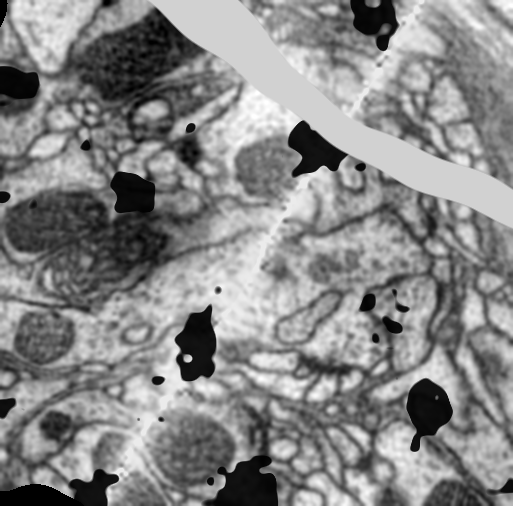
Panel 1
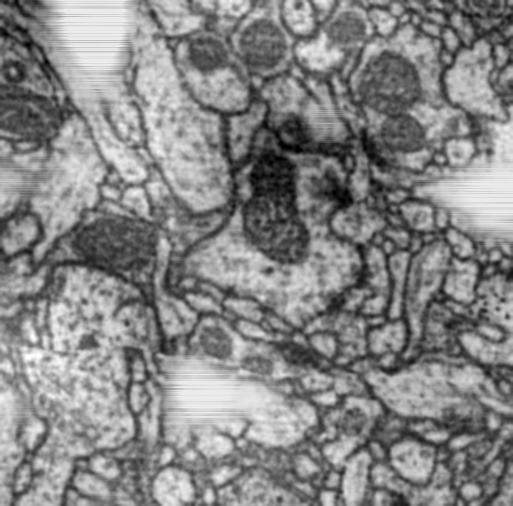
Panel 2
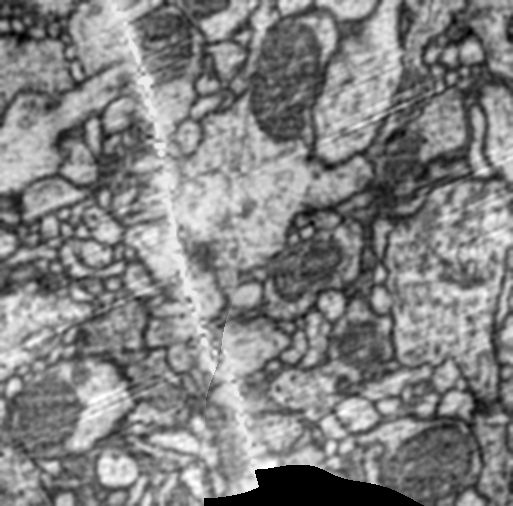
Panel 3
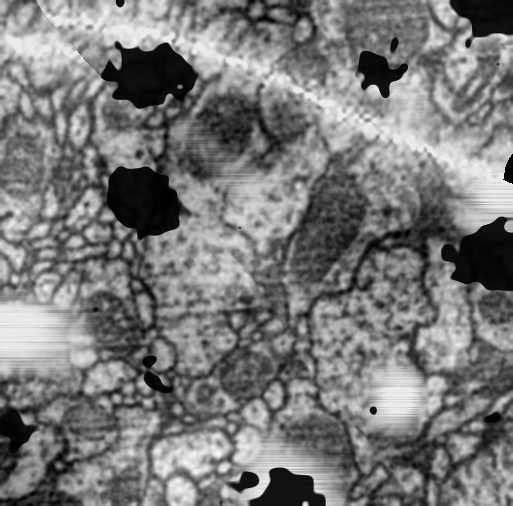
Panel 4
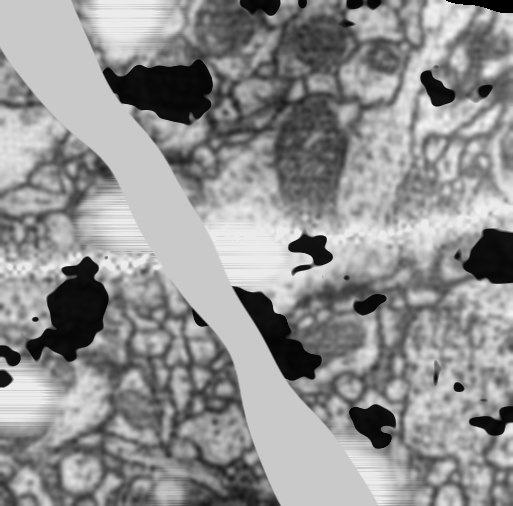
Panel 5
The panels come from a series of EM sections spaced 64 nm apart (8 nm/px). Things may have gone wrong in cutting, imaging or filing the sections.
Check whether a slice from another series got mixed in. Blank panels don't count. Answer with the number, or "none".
1

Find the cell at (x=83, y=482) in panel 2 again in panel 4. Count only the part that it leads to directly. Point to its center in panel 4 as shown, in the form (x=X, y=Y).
(x=409, y=481)

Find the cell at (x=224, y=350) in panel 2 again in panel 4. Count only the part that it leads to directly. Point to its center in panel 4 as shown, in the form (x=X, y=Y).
(x=245, y=373)

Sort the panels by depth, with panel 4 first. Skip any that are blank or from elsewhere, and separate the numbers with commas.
4, 3, 5, 2

